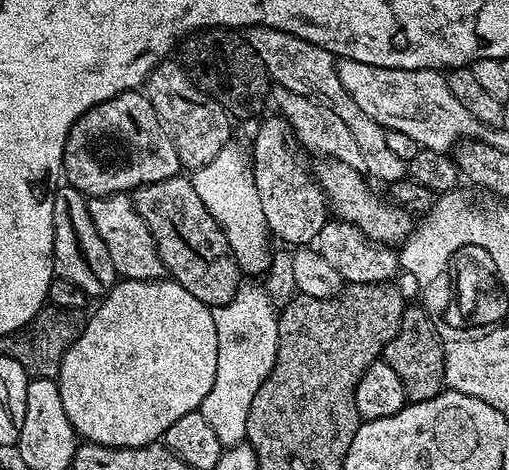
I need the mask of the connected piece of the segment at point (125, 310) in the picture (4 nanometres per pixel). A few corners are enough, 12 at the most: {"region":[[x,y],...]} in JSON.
{"region":[[171,278],[99,300],[58,382],[81,440],[145,447],[203,404],[213,308]]}

